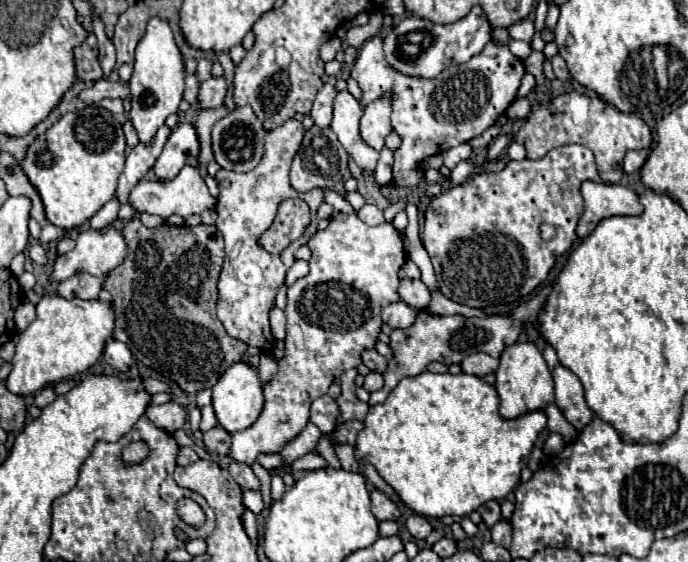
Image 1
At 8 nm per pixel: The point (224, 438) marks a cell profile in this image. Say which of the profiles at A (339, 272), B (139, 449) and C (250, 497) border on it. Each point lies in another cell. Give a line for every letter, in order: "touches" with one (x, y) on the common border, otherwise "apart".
A: touches (230, 446)
B: apart
C: apart

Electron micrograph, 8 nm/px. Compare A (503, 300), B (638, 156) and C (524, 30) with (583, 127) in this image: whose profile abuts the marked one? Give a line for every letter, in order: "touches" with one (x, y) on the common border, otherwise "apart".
A: touches (568, 144)
B: touches (629, 151)
C: apart

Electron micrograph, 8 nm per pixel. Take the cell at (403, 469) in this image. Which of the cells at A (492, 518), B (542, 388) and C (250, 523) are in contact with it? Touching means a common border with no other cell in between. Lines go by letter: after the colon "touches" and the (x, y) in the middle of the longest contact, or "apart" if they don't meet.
A: touches (488, 501)
B: touches (511, 417)
C: apart

